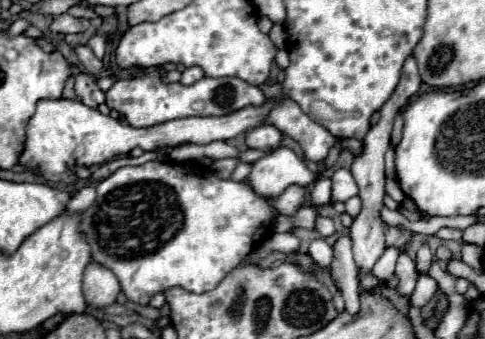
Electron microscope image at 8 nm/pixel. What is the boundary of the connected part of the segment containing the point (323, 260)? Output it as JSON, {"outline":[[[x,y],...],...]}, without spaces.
{"outline":[[[322,239],[312,241],[308,247],[308,255],[314,259],[316,265],[320,265],[324,269],[332,267],[332,245],[328,245],[326,241],[322,241]]]}

